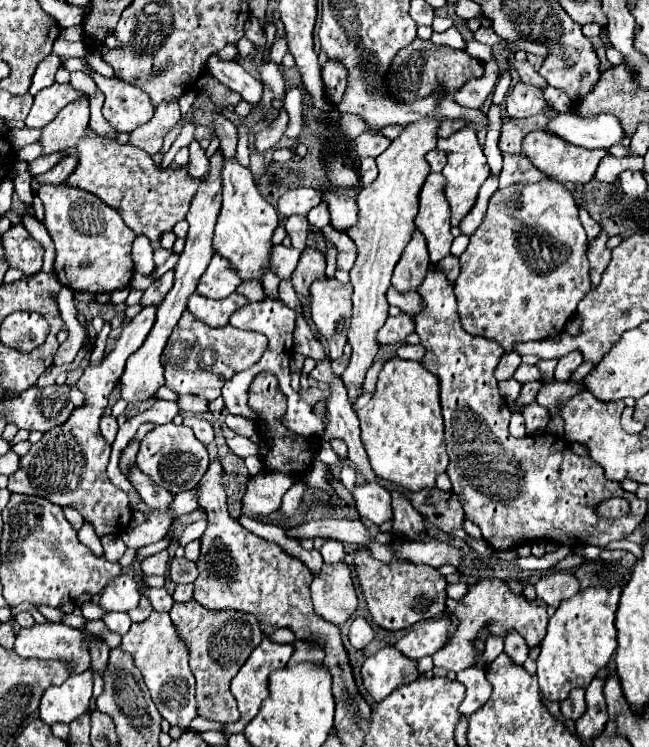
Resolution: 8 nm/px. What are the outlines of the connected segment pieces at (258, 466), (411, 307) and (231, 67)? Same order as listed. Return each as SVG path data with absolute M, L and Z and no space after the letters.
M258 454L248 456L244 462L246 462L246 468L248 468L250 476L256 476L256 474L260 474L264 470L264 462L262 462L262 458Z
M390 286L386 290L386 300L390 306L398 306L400 310L404 310L406 314L418 314L418 308L422 302L418 302L418 296L416 292L398 292L394 286Z
M210 56L206 68L208 68L208 72L218 82L222 82L230 90L238 92L242 96L242 100L246 100L252 108L258 108L260 106L262 84L254 76L250 76L238 62L234 62L234 60L224 62L218 56Z

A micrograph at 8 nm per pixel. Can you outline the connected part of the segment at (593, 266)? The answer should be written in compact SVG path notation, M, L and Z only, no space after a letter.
M602 232L588 248L588 260L590 260L590 282L592 288L596 288L600 284L600 274L606 270L608 262L610 262L610 250L606 248L606 240L608 234Z

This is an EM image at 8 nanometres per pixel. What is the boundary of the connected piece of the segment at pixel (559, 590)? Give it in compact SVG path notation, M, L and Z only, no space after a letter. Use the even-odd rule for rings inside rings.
M556 572L536 582L536 594L552 608L558 608L562 600L574 596L578 590L578 580L570 572Z

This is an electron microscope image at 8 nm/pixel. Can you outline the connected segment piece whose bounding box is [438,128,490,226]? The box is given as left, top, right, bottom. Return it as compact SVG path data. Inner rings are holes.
M462 128L458 132L454 132L450 138L446 140L438 140L438 150L446 152L448 156L448 164L444 166L442 174L448 180L446 186L446 198L450 202L450 210L452 210L452 226L458 226L462 222L462 218L472 210L472 206L476 204L476 196L478 190L482 186L482 182L488 178L490 174L490 166L486 164L486 156L478 144L476 132L472 128Z

